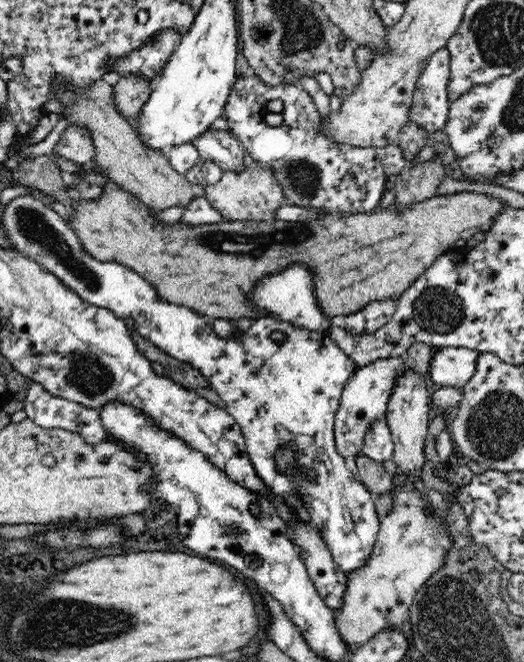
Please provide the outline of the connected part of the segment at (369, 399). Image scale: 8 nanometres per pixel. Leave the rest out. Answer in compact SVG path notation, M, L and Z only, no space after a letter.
M404 357L376 360L357 368L346 382L335 416L334 436L337 453L346 459L351 468L355 457L361 454L364 436L370 424L385 419L395 380L406 370L405 361Z

